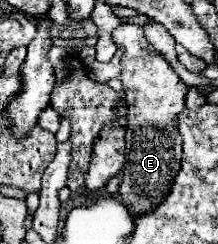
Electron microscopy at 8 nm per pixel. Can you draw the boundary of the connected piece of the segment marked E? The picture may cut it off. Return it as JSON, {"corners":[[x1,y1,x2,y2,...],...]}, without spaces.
{"corners":[[122,23,114,31,114,41,124,47,120,81,128,105,126,161,118,193,130,215,144,215,164,203,180,171,182,143,176,131,176,115,184,111,184,95,188,87,174,73,170,63,146,41,140,25]]}

